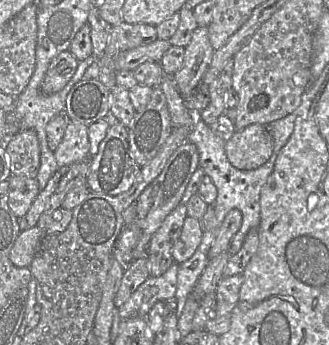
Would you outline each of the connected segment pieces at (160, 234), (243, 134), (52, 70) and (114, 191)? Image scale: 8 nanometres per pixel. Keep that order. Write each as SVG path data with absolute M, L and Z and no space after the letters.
M180 203L151 236L146 250L151 277L162 275L174 263L171 254L172 248L181 234L181 228L186 217L186 204Z
M251 124L235 131L225 144L229 162L239 170L254 170L272 155L273 139L265 125Z
M70 50L59 53L50 63L43 79L43 94L52 95L63 89L75 74L78 64L79 61Z
M119 121L111 124L86 176L90 191L116 196L126 192L140 172L128 144L128 130Z

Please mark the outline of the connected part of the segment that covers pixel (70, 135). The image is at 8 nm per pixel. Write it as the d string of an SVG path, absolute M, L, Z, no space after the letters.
M70 120L60 145L54 151L58 168L68 168L89 158L89 149L88 126Z

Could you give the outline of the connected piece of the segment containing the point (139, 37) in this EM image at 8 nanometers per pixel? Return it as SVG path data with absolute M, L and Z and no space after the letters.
M122 21L113 26L103 56L98 59L100 75L98 80L109 90L116 86L115 61L127 50L150 44L158 39L156 27L149 24L129 24Z

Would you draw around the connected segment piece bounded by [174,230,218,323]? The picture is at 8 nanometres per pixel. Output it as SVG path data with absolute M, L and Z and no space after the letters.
M218 230L203 231L202 240L195 253L185 262L178 264L175 298L177 301L177 323L187 298L209 262L208 252Z

